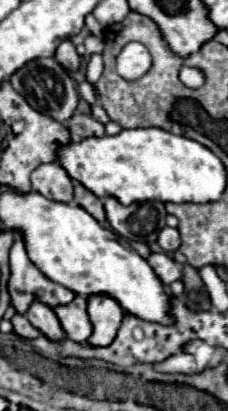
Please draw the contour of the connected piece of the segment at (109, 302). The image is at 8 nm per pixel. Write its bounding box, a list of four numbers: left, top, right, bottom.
[87,296,123,346]

